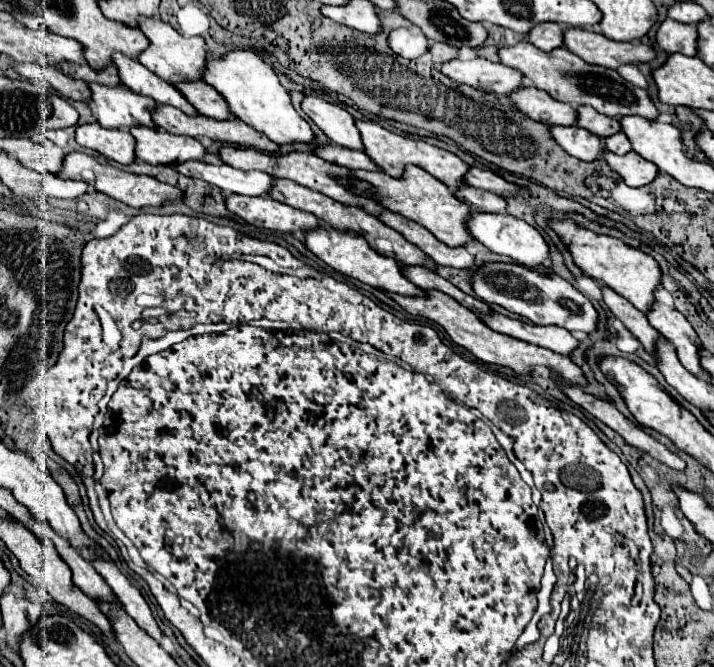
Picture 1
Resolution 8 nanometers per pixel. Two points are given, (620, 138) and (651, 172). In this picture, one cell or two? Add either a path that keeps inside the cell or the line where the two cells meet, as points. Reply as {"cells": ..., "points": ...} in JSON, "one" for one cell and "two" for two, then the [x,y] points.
{"cells":"two","points":[[606,150],[616,153],[617,155],[626,155],[627,153],[629,153],[629,151],[632,150]]}

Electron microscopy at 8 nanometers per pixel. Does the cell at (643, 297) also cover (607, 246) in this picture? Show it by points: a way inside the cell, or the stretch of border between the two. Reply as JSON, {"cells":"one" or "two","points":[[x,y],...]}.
{"cells":"one","points":[[619,275]]}

